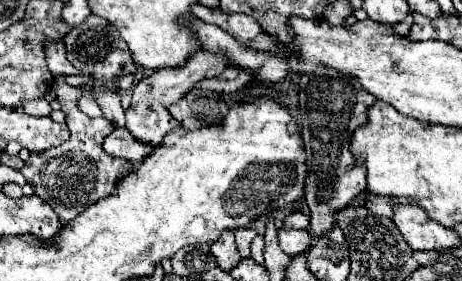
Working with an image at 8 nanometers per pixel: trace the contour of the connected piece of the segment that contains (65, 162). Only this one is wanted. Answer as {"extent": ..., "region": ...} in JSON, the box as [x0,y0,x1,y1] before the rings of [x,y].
{"extent":[20,77,132,223],"region":[[[54,77],[52,91],[56,93],[56,99],[62,103],[62,109],[68,115],[66,125],[70,129],[70,139],[54,149],[30,153],[20,171],[32,185],[34,193],[58,213],[62,223],[66,223],[98,199],[108,197],[118,185],[120,177],[132,171],[132,163],[128,163],[126,159],[116,159],[102,149],[102,141],[114,131],[114,125],[106,117],[92,119],[76,109],[76,99],[82,93],[80,87],[70,87],[64,77]]]}

